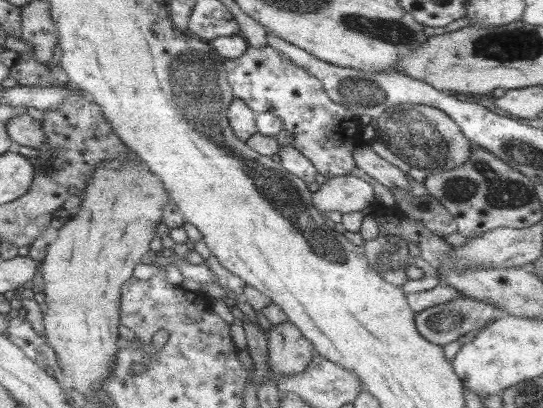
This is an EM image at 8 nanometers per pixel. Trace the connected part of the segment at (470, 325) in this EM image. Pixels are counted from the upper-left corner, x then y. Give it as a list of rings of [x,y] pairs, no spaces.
[[[465,296],[459,297],[451,303],[443,303],[435,307],[426,308],[416,313],[414,320],[420,336],[423,336],[423,338],[426,338],[433,344],[443,347],[449,344],[449,342],[455,342],[455,340],[467,335],[469,332],[483,329],[487,323],[493,323],[501,316],[504,316],[504,312],[497,305]]]

